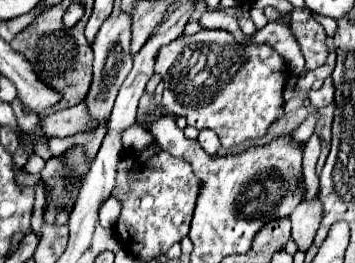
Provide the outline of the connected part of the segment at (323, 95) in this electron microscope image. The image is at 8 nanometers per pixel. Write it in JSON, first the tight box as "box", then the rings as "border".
{"box":[308,78,334,106],"border":[[[326,78],[326,82],[324,82],[324,86],[320,88],[320,90],[312,90],[310,94],[308,94],[308,98],[310,98],[310,102],[314,104],[314,106],[328,106],[330,102],[332,102],[332,96],[334,96],[334,86],[332,86],[332,78]]]}

